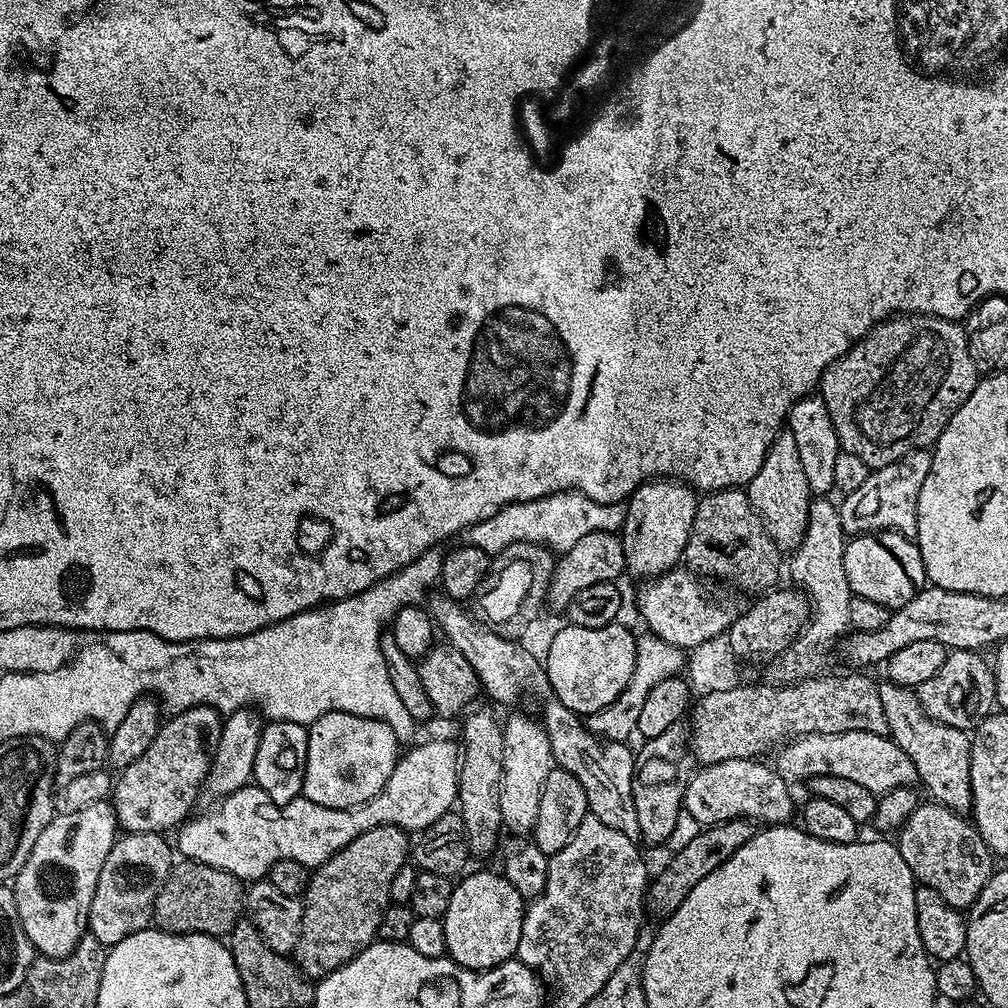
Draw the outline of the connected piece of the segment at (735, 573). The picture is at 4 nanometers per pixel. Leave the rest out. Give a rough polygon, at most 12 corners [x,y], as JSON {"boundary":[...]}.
{"boundary":[[747,491],[697,499],[691,571],[763,594],[781,549]]}

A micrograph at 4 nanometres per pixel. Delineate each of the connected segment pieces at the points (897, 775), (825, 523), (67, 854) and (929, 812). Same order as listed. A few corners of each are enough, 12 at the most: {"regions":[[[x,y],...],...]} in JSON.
{"regions":[[[858,730],[787,741],[789,782],[850,778],[883,794],[915,785],[914,762],[887,735]],[[813,499],[791,583],[811,601],[767,683],[821,675],[849,631],[840,509]],[[104,801],[53,815],[14,878],[39,955],[88,932],[117,847]],[[922,802],[898,830],[917,885],[972,907],[994,857],[967,815]]]}

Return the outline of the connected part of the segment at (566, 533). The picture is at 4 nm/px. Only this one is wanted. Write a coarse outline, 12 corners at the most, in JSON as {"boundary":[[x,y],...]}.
{"boundary":[[555,492],[498,510],[463,543],[561,554],[591,531],[619,533],[625,505]]}

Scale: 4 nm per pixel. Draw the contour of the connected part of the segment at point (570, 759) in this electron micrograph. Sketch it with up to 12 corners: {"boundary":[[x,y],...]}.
{"boundary":[[449,596],[432,623],[500,704],[546,696],[553,763],[589,813],[637,839],[635,753],[550,696],[543,663]]}

